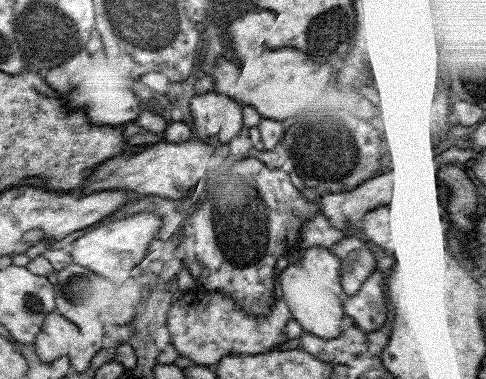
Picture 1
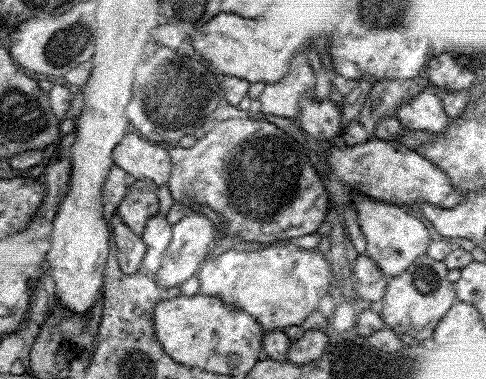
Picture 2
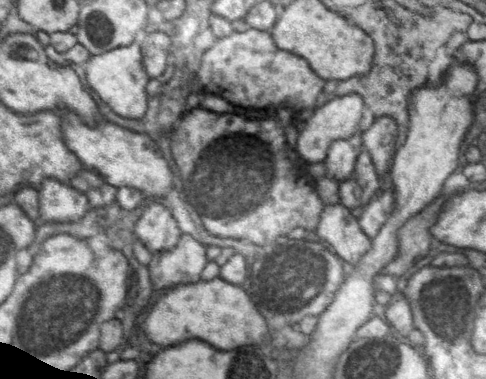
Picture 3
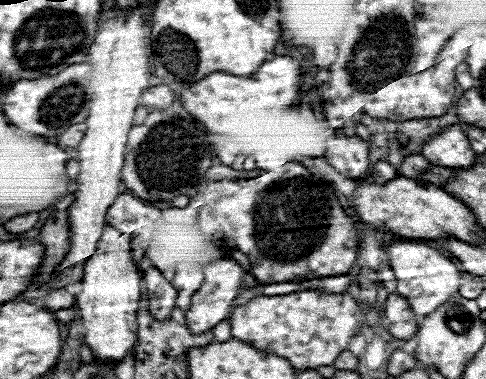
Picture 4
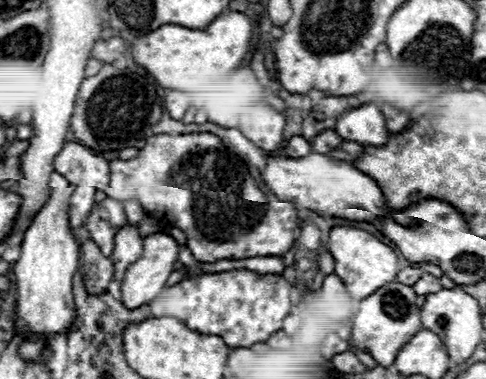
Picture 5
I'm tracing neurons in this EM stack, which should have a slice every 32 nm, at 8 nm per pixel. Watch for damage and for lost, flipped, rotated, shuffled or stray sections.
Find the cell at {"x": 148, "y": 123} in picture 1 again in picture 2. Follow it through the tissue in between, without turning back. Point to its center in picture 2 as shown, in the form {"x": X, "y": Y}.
{"x": 388, "y": 129}

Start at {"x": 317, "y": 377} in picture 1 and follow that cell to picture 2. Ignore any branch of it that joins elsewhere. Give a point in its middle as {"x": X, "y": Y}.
{"x": 198, "y": 331}

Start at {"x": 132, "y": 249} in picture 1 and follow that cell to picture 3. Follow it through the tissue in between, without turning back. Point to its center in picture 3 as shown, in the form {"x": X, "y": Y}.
{"x": 117, "y": 76}

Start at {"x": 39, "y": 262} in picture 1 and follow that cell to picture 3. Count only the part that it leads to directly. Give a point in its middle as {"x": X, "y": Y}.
{"x": 62, "y": 41}

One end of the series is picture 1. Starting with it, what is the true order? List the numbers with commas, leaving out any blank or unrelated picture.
1, 3, 5, 4, 2

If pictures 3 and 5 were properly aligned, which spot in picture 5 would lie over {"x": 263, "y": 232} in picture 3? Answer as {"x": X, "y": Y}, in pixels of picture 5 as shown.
{"x": 157, "y": 147}

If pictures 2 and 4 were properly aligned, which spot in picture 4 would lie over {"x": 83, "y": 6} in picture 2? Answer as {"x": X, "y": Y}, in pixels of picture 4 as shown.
{"x": 76, "y": 68}

